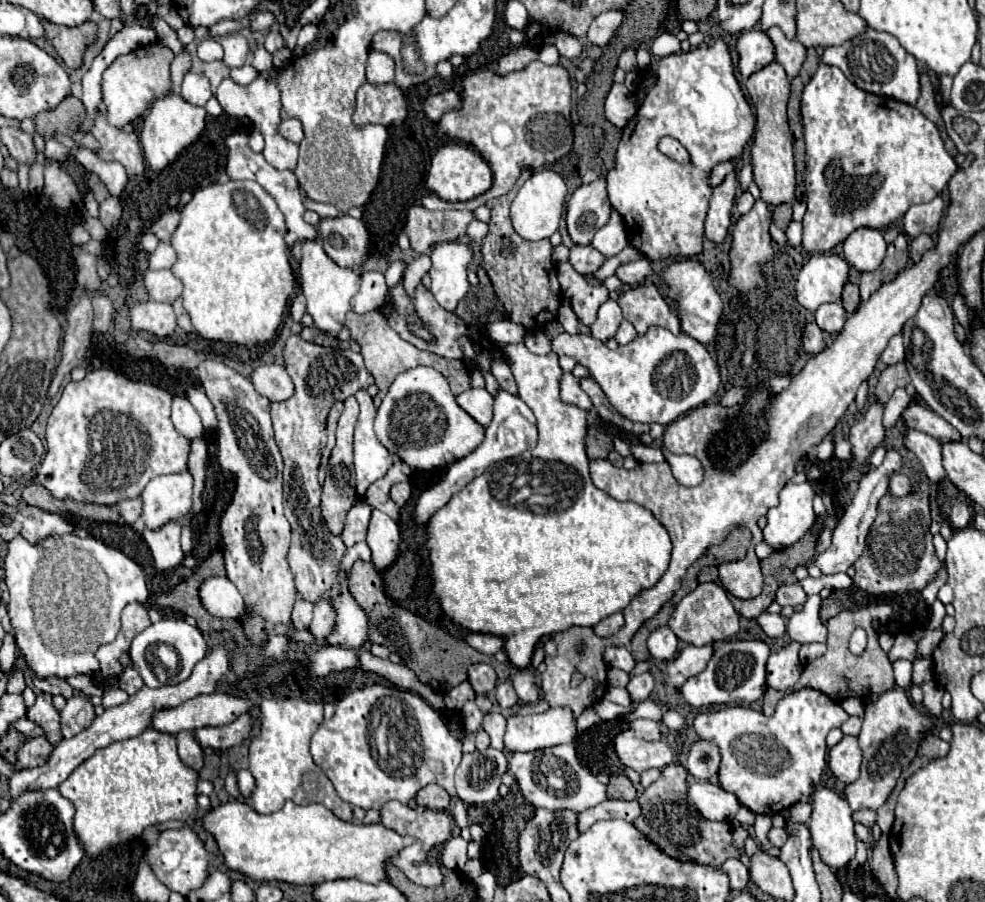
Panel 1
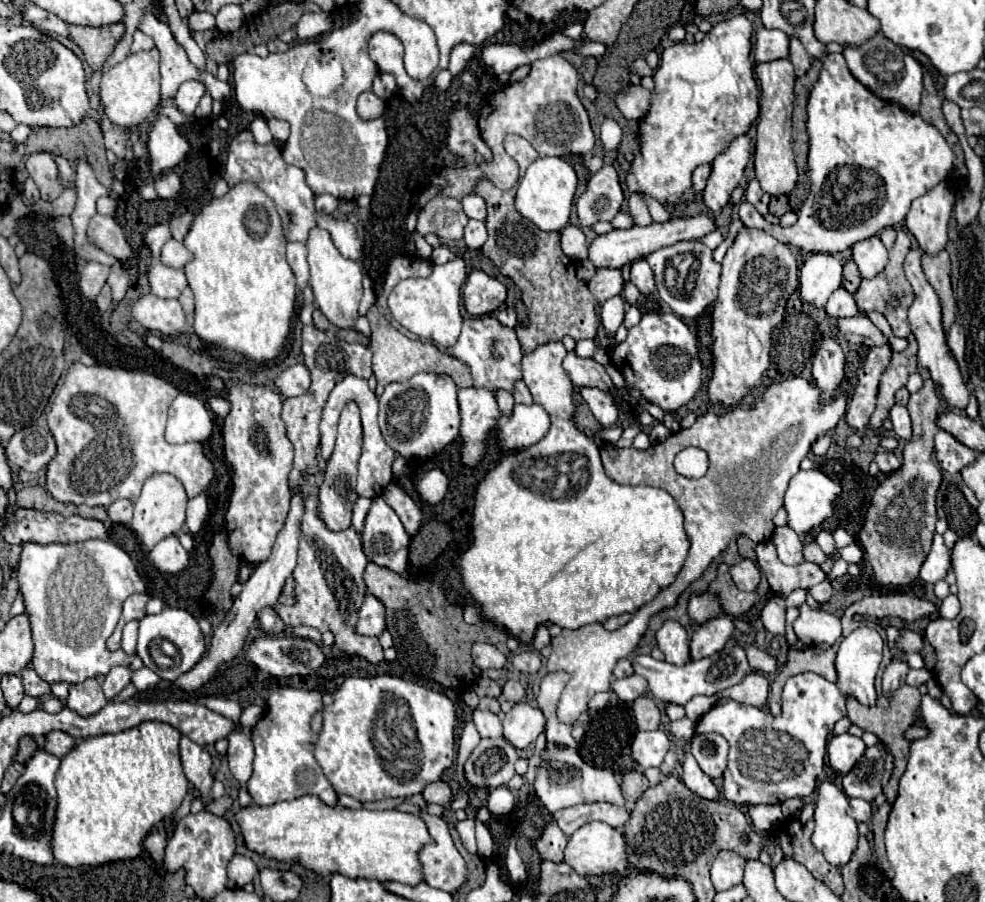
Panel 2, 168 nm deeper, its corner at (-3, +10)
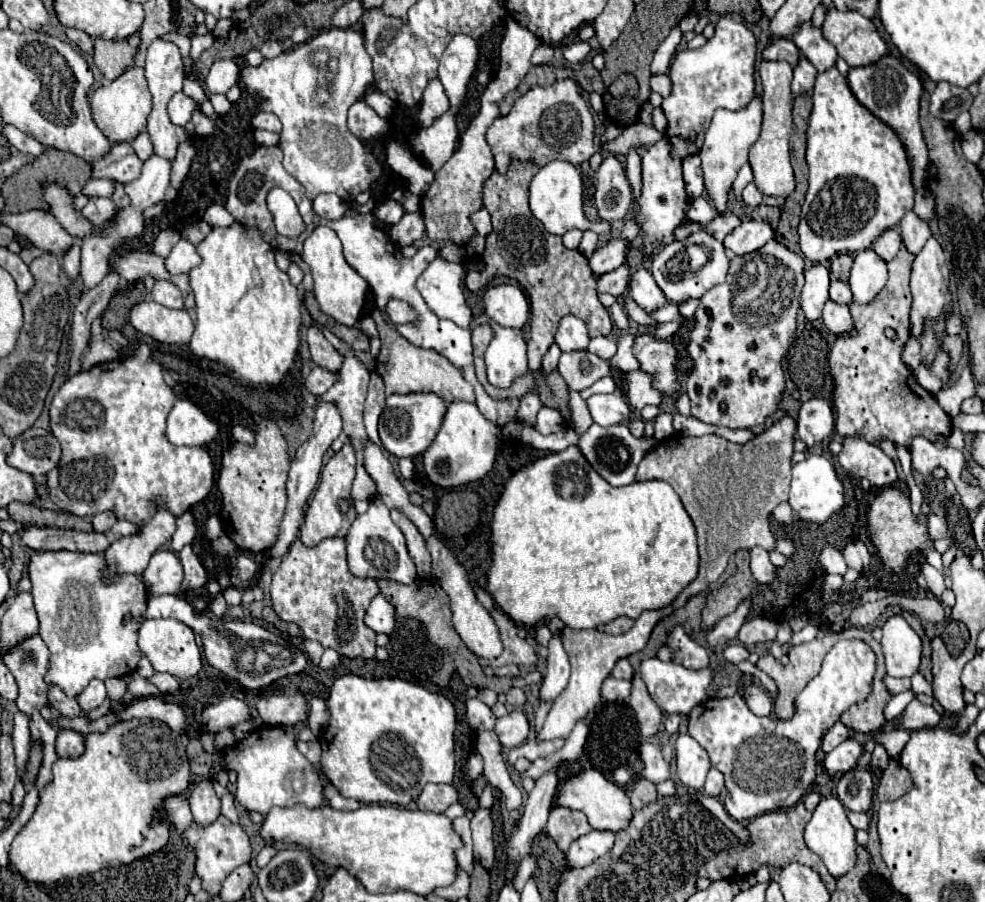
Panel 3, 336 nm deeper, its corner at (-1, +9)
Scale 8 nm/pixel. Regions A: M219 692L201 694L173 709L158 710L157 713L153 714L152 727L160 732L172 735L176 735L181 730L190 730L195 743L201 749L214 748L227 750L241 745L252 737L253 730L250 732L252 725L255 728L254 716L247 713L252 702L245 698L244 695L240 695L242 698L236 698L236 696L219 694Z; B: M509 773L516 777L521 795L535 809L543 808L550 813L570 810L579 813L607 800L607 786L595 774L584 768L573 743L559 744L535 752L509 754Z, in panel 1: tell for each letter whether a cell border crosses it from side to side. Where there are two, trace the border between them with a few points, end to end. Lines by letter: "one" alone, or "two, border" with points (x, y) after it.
A: two, border (246, 713), (241, 713), (230, 723), (217, 726), (199, 726), (192, 732)
B: one

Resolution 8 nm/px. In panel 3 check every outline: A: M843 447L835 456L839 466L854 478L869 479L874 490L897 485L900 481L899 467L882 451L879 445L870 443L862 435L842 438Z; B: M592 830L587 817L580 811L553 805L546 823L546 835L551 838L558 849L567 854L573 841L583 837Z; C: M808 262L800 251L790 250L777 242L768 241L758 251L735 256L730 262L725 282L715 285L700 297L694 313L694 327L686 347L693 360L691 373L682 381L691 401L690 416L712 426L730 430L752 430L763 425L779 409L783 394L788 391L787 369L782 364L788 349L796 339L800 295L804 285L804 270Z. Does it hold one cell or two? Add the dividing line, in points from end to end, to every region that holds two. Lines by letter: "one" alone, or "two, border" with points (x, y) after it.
A: one
B: one
C: one

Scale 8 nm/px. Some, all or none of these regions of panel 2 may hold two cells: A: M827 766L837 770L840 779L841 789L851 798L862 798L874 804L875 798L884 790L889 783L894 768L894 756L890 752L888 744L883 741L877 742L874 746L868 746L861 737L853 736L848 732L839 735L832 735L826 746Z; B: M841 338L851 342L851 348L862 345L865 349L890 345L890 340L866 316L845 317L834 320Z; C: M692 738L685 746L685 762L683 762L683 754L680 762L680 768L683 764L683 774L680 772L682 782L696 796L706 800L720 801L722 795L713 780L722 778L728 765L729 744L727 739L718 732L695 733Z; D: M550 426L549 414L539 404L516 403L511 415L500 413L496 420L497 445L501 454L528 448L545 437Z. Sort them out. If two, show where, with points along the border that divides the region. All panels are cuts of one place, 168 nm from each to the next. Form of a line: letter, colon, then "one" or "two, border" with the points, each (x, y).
A: two, border (866, 747), (850, 770), (840, 776)
B: one
C: two, border (688, 745), (693, 759), (712, 780)
D: one

